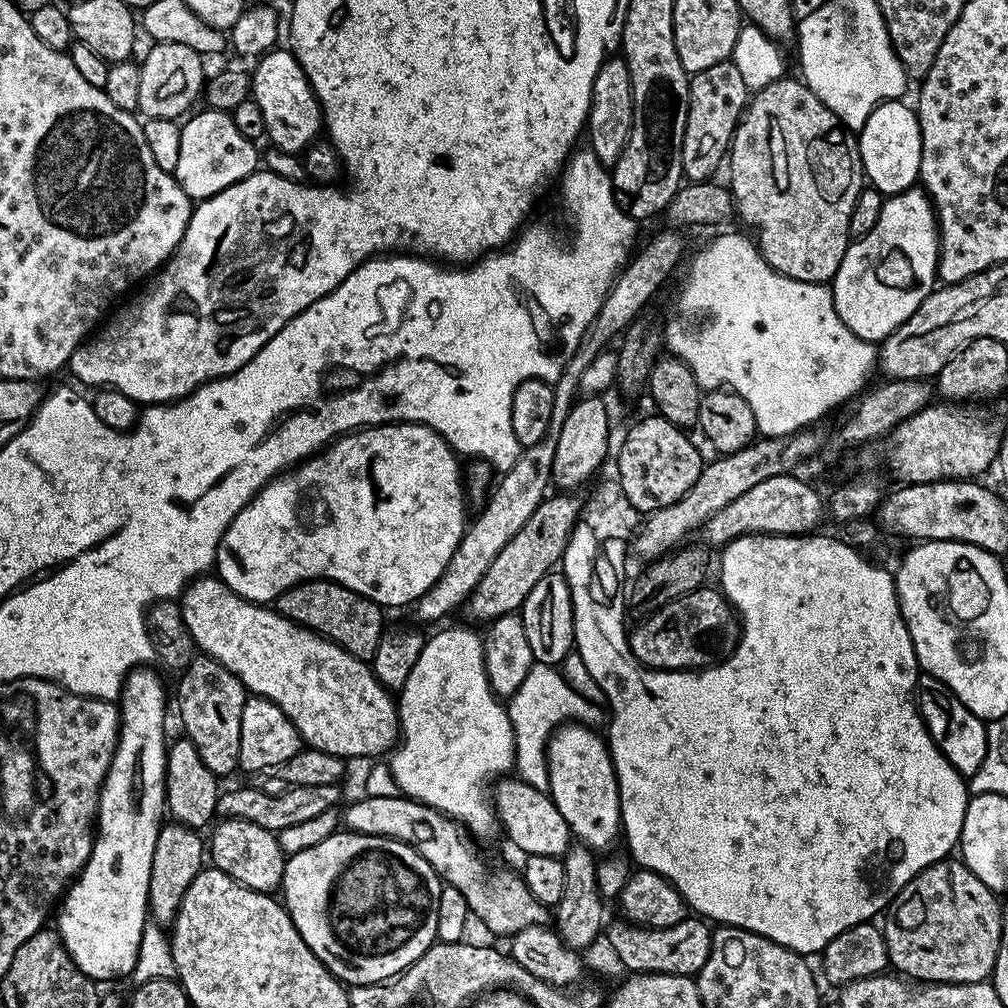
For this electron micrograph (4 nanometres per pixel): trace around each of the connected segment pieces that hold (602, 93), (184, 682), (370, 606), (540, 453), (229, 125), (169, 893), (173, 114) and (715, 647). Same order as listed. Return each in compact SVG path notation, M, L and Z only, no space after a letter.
M612 55L601 59L600 69L594 78L586 125L587 147L592 148L594 154L598 154L598 162L606 166L616 165L618 158L626 150L634 126L634 90L630 78L630 66L624 61L623 55Z
M198 654L190 662L188 668L183 669L180 685L176 688L176 696L180 699L180 724L184 727L183 735L194 746L198 746L198 754L202 762L206 762L206 770L210 770L218 778L228 776L232 771L240 768L240 747L242 746L242 706L246 699L246 689L241 680L222 662L209 656Z
M306 580L303 584L296 584L274 601L274 608L301 628L309 628L334 641L339 648L365 662L371 661L386 631L381 605L332 580Z
M679 231L660 232L644 250L639 252L624 266L612 287L608 289L608 296L596 315L596 321L587 328L578 342L578 350L566 362L563 374L555 381L552 393L554 394L554 410L550 414L550 426L547 434L538 443L523 447L518 461L506 473L503 473L495 488L489 493L482 512L476 520L469 523L464 531L458 547L447 563L447 568L440 576L438 583L419 597L414 605L417 618L422 622L434 622L448 615L452 610L460 607L467 601L468 596L481 581L482 574L489 569L494 558L506 543L510 542L529 520L530 515L546 498L552 482L552 468L554 453L557 450L557 438L561 433L566 414L571 410L578 396L580 379L583 372L594 362L594 358L609 347L612 339L619 337L632 320L639 317L645 310L644 303L663 286L668 275L675 270L680 262L680 254L684 250L684 240Z
M211 107L205 111L197 116L189 115L183 121L182 147L178 150L178 166L174 173L184 193L196 202L209 200L214 194L251 176L258 168L257 145L238 134L238 126L234 126L231 115Z
M168 822L154 842L154 862L150 862L150 886L148 887L148 916L164 926L171 926L176 921L176 912L182 906L182 898L194 882L194 878L206 864L206 840L195 828L184 824Z
M156 42L151 47L140 64L142 83L138 89L139 111L145 112L143 114L145 117L154 120L158 118L176 120L189 111L187 108L195 102L196 95L199 97L205 87L206 73L204 74L204 64L200 61L203 60L201 53L178 42L169 44Z
M716 586L696 588L692 592L687 592L685 596L679 596L677 600L672 600L669 604L660 605L655 612L645 615L643 618L645 620L633 632L631 629L628 644L639 664L666 672L699 670L708 668L712 664L719 664L725 656L734 651L736 643L740 641L742 631L736 609L729 604L724 593Z

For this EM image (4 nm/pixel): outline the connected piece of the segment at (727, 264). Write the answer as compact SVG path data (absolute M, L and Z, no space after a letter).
M728 232L725 236L710 241L693 258L692 265L688 268L688 277L685 278L684 285L681 286L680 293L676 296L680 312L674 313L666 324L663 323L663 347L677 360L686 362L686 366L690 366L690 370L694 374L694 378L700 383L701 389L724 390L729 388L742 398L746 398L746 402L754 410L756 427L761 437L787 438L793 432L812 426L815 420L822 419L831 408L838 407L843 400L850 399L849 401L851 401L869 383L869 381L867 382L868 375L871 374L872 368L874 372L878 364L878 348L875 343L858 338L858 334L854 334L854 330L850 330L850 326L846 326L846 322L842 322L842 318L838 318L832 289L828 284L811 284L782 275L765 262L759 247L749 237L748 240L736 232Z

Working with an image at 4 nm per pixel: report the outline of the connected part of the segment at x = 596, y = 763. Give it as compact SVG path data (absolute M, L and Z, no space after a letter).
M580 724L562 726L553 733L548 742L548 795L552 797L554 806L558 806L558 814L566 818L568 831L584 847L600 854L603 848L611 846L622 832L620 823L620 791L616 781L616 771L612 765L612 755L603 735L600 736L591 727Z

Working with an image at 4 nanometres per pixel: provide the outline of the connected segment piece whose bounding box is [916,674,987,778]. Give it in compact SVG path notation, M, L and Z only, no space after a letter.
M927 674L917 681L916 701L932 740L962 776L972 777L987 754L985 721L974 715L941 680Z

